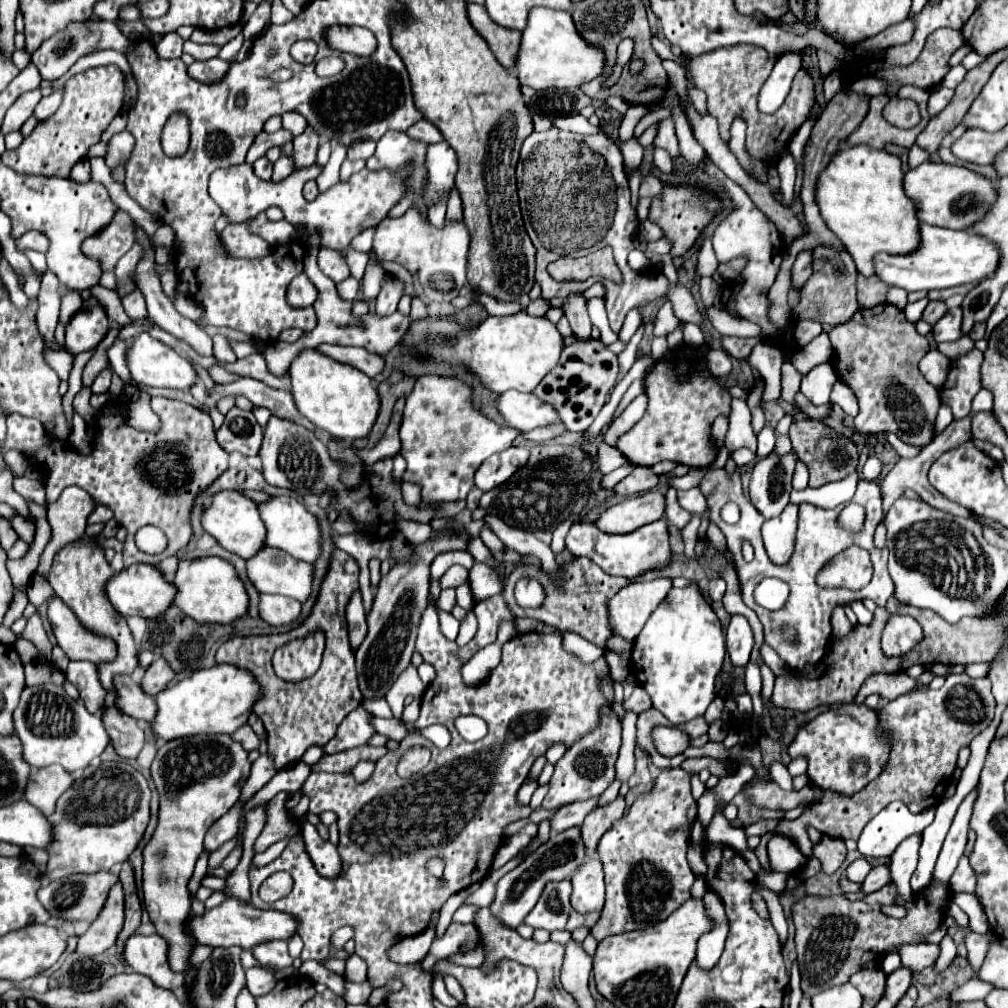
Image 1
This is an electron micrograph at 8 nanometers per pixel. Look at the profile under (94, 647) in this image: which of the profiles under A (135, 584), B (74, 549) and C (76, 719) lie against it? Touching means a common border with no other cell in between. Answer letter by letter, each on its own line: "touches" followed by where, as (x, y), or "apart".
A: apart
B: touches (89, 629)
C: apart

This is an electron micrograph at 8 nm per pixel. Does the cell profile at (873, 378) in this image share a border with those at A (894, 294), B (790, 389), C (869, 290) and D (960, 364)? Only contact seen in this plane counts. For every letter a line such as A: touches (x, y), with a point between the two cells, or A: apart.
A: touches (893, 305)
B: apart
C: touches (872, 307)
D: touches (938, 395)

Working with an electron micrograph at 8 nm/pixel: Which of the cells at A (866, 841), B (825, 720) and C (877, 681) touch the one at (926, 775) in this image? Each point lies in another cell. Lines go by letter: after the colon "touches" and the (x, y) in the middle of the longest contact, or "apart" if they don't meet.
A: touches (892, 802)
B: touches (878, 772)
C: touches (896, 696)

